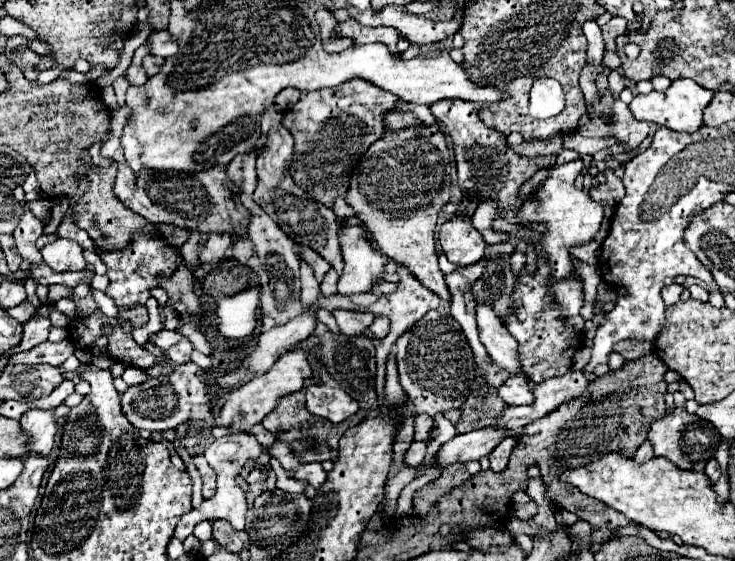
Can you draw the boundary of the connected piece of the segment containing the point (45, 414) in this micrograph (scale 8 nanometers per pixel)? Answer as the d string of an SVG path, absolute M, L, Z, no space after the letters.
M26 410L24 416L20 418L22 430L30 432L32 442L30 442L30 454L42 454L48 456L52 446L54 446L54 436L56 436L56 422L58 418L54 416L52 410Z

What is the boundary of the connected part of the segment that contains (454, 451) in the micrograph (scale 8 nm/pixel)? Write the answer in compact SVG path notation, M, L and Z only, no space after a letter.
M490 426L490 428L472 430L468 434L458 434L440 448L436 464L440 468L446 468L448 464L454 464L454 462L480 460L480 458L488 456L506 436L514 436L518 440L522 436L522 432L514 434L510 430Z

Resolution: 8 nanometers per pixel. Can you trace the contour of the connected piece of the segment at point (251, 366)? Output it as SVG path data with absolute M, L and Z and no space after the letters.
M304 312L284 326L276 326L268 332L262 332L252 356L246 358L236 372L230 372L230 376L226 376L226 380L222 380L222 384L226 384L226 392L222 392L222 396L226 398L232 388L238 388L240 384L268 372L270 366L284 352L294 350L298 342L312 336L316 322L318 320L316 320L314 312Z

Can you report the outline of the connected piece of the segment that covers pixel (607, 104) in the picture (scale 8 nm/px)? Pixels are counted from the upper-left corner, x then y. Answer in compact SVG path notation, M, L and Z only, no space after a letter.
M604 90L598 96L598 102L592 104L590 122L580 128L580 134L616 138L620 144L624 144L624 152L632 152L650 134L650 124L636 120L628 104L614 98L610 90Z

